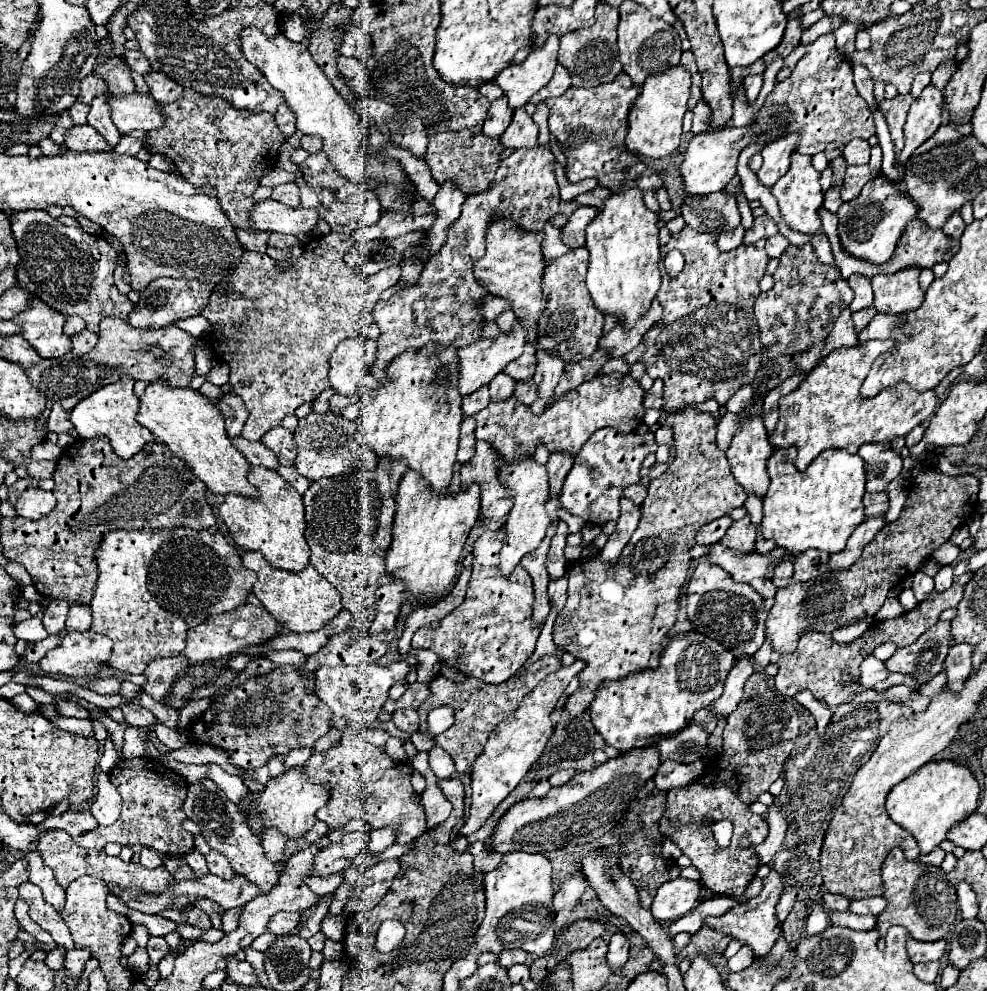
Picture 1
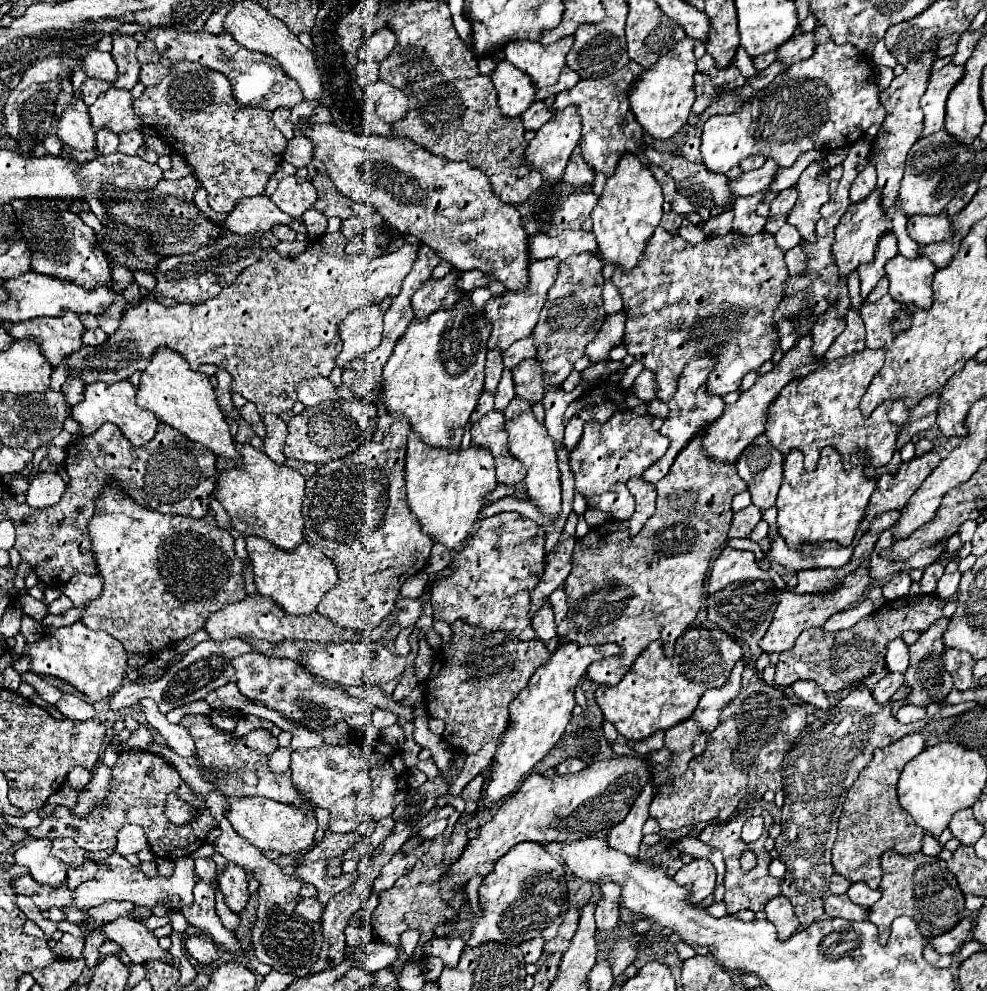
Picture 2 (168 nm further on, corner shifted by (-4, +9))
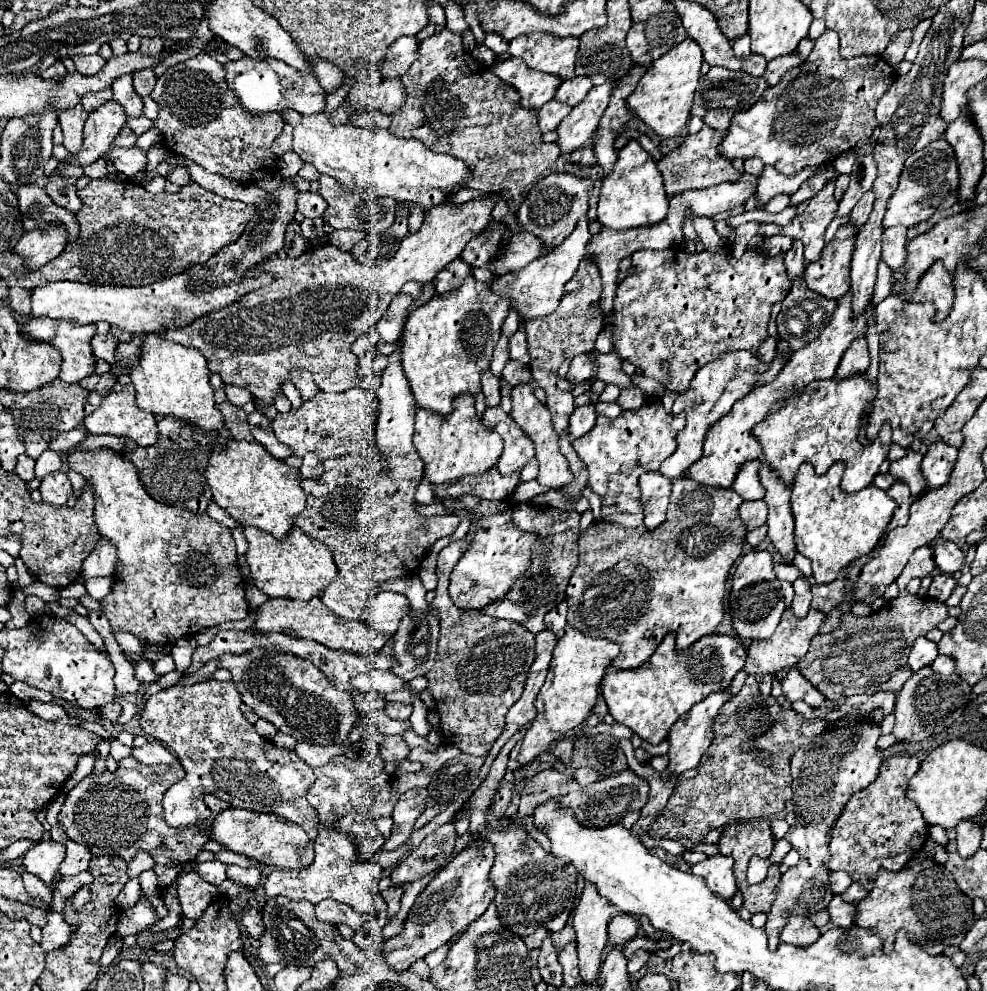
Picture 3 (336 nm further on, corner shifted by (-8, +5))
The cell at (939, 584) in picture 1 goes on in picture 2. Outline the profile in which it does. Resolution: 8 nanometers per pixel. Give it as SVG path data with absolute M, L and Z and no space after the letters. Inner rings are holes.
M946 573L940 581L938 581L938 589L936 589L936 595L940 599L948 599L950 595L954 595L958 591L958 583L960 583L960 573Z

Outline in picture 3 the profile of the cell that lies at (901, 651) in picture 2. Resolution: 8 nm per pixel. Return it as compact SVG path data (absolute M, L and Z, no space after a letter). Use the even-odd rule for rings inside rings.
M918 637L910 649L910 655L908 655L908 667L912 671L918 671L922 669L924 665L930 665L934 659L938 657L938 649L932 641L928 641L926 637Z

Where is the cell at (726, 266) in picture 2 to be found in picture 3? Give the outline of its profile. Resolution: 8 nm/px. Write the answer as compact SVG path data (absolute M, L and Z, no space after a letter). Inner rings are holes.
M672 245L662 251L644 249L632 253L632 267L636 271L616 289L614 347L618 357L632 361L644 377L660 381L666 391L674 393L682 393L696 369L720 353L746 349L756 355L768 337L772 307L784 301L792 285L782 255L770 257L758 249L748 249L740 259L736 259L730 245L724 245L718 253L688 253L682 245Z

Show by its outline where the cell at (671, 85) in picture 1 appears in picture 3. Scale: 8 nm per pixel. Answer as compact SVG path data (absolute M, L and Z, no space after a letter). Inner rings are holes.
M686 37L680 45L672 47L666 55L654 61L654 65L646 71L642 81L638 81L634 93L628 97L628 107L660 137L678 135L690 119L690 109L694 101L694 91L700 79L702 65L702 49Z

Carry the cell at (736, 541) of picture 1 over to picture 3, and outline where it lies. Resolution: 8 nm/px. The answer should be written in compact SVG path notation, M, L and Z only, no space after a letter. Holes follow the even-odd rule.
M744 501L740 505L740 519L746 525L748 531L760 527L766 523L766 515L768 515L768 507L764 505L764 501Z

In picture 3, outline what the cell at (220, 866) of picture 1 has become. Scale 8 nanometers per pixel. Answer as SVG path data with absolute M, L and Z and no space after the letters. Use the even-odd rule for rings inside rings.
M244 905L242 907L242 925L248 929L248 933L252 935L252 937L260 937L260 933L264 931L264 927L262 927L262 917L260 917L260 911L258 909L254 909L254 907L250 907L250 905Z

